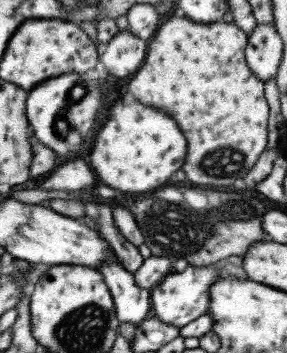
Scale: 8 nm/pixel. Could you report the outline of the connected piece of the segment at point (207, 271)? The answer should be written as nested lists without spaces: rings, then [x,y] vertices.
[[[187,265],[181,272],[173,270],[149,290],[150,317],[169,324],[169,326],[175,326],[177,329],[196,320],[199,316],[207,313],[210,284],[213,284],[218,277],[217,268],[212,265]]]

